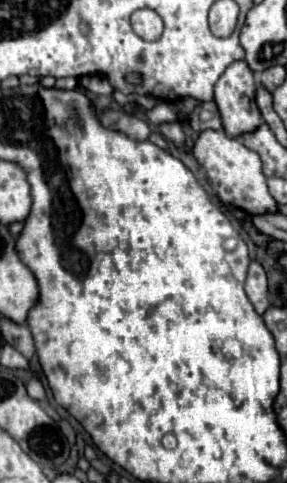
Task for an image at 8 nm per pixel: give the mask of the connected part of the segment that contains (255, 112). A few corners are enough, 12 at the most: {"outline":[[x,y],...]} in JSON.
{"outline":[[244,60],[224,70],[214,100],[228,136],[262,124],[254,72]]}

